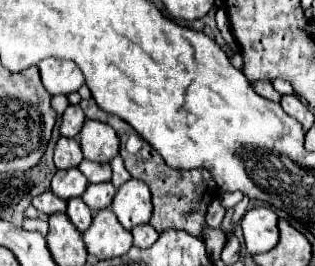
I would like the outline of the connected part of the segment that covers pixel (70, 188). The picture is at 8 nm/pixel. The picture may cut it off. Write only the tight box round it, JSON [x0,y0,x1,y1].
[52,168,88,200]

